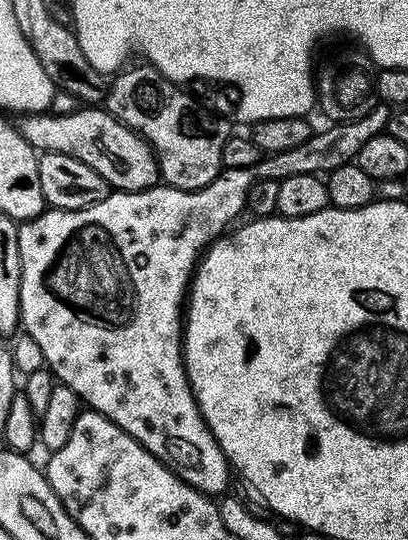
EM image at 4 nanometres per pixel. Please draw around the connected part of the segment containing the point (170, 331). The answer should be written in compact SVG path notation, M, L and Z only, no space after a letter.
M375 105L372 113L368 113L359 119L347 119L344 123L330 123L323 131L315 130L301 145L296 145L296 149L288 149L284 153L266 155L259 158L253 167L241 167L240 169L225 168L217 177L198 191L185 191L159 185L150 187L147 191L114 191L108 194L91 207L85 207L79 211L59 211L57 209L47 209L35 219L25 220L18 229L18 244L20 245L20 327L25 334L40 345L40 353L44 353L46 366L54 374L55 380L61 386L72 389L82 400L83 404L91 411L99 411L108 421L120 425L124 433L128 433L148 453L152 453L166 466L169 471L174 471L188 485L192 485L197 491L211 497L218 497L223 494L222 490L230 483L232 468L230 462L226 460L226 455L220 449L216 437L208 429L204 417L198 408L198 402L194 396L194 391L190 388L190 382L186 376L186 362L182 359L182 332L184 330L184 300L188 295L190 280L194 277L194 269L198 265L198 260L202 258L207 247L219 238L227 230L226 227L241 211L245 212L248 207L250 190L252 185L256 185L260 179L284 180L288 177L296 177L300 173L309 175L325 176L327 173L340 169L340 165L355 162L364 149L367 141L372 141L372 137L383 134L386 129L386 122L390 120L391 108L385 105Z

